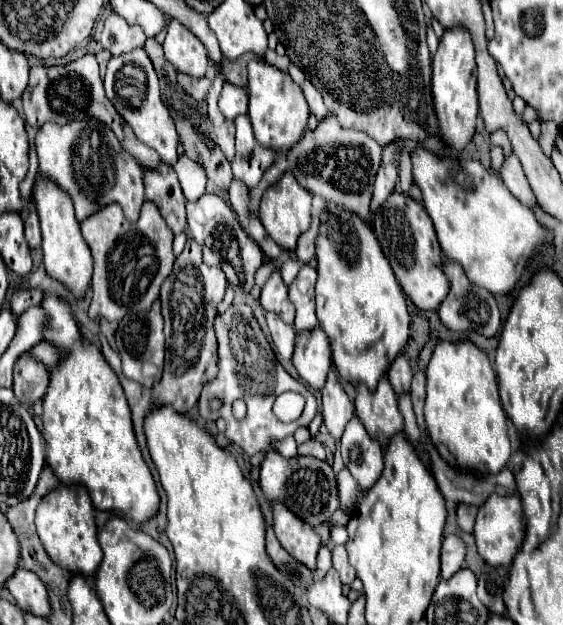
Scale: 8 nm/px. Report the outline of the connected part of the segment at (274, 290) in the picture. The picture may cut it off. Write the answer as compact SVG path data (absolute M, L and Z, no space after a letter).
M274 272L268 282L262 286L260 304L264 310L276 312L286 324L294 324L294 306L288 298L288 286L284 284L282 276Z

